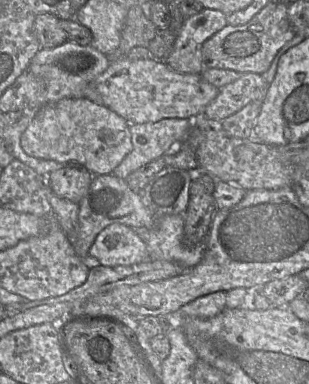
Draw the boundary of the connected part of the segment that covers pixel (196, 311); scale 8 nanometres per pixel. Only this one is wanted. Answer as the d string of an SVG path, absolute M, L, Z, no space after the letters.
M217 291L214 293L201 296L185 304L173 314L170 314L168 316L159 316L159 317L166 317L168 319L170 327L172 328L173 326L181 326L184 320L187 320L189 318L212 318L217 314L219 314L224 309L226 309L226 292Z

